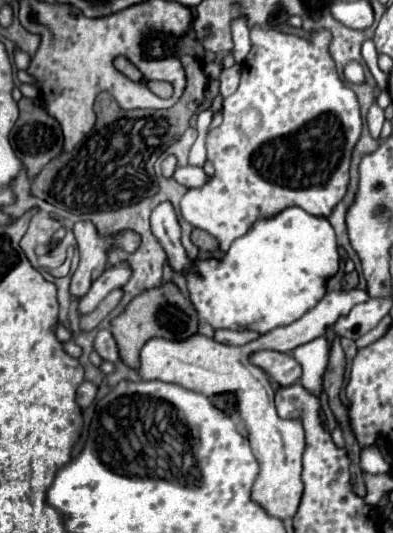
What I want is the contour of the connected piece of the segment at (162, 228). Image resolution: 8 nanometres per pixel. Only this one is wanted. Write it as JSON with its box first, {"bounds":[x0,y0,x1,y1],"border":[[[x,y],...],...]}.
{"bounds":[151,202,191,272],"border":[[[161,202],[151,212],[151,230],[159,244],[163,246],[163,250],[167,252],[173,270],[185,272],[187,268],[191,268],[191,260],[187,258],[181,246],[181,228],[171,202]]]}

